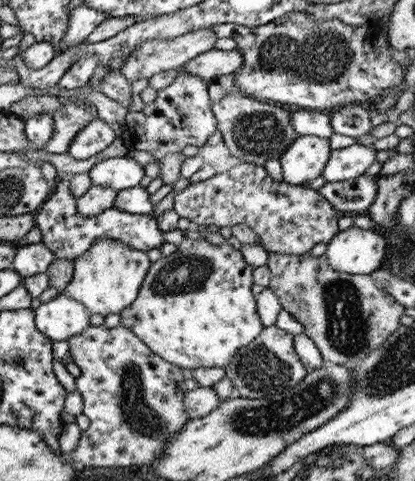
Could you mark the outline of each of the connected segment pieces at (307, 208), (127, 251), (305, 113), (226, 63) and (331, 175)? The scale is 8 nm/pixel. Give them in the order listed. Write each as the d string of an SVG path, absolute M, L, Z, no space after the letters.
M242 163L225 173L212 175L209 179L189 183L174 195L172 208L179 217L187 218L198 226L223 226L232 228L235 225L247 225L258 238L264 250L281 254L300 255L307 253L315 243L327 244L340 230L337 228L337 212L316 190L303 185L292 185L284 180L271 179L263 166Z
M103 237L94 238L88 249L76 256L72 263L71 278L61 294L80 302L90 315L100 314L104 317L131 305L150 265L146 252Z
M279 105L290 109L290 125L297 135L311 135L328 139L332 133L329 115L325 112L310 112L308 109Z
M236 48L229 50L229 52L211 49L195 56L195 58L177 69L180 72L185 71L191 76L201 77L203 81L209 84L220 76L229 73L235 74L241 64L243 64L243 55Z
M355 143L340 150L331 150L321 176L325 182L341 182L358 177L375 163L374 146Z

